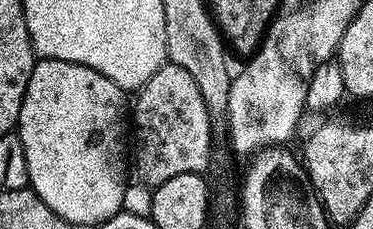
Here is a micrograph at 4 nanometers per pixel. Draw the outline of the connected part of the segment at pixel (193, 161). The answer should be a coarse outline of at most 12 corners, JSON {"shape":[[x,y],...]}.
{"shape":[[166,63],[131,109],[137,173],[156,187],[211,165],[207,103]]}

